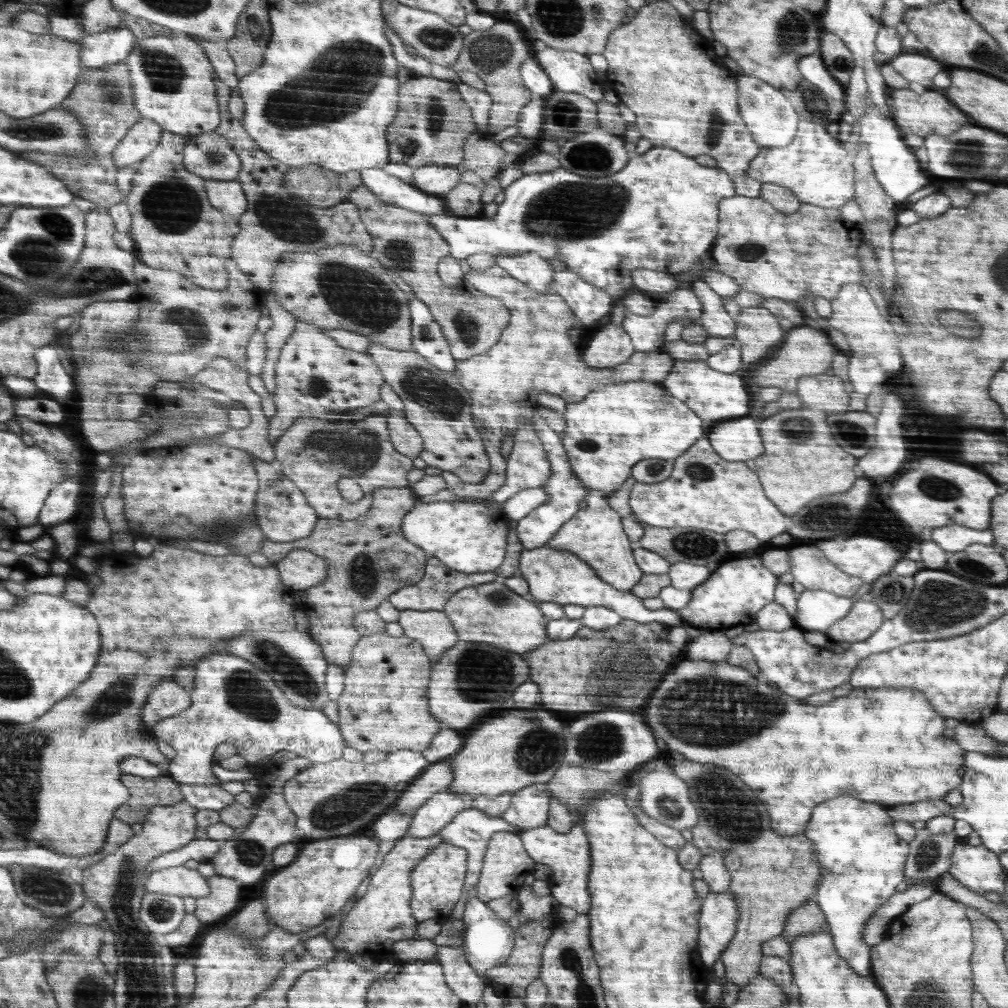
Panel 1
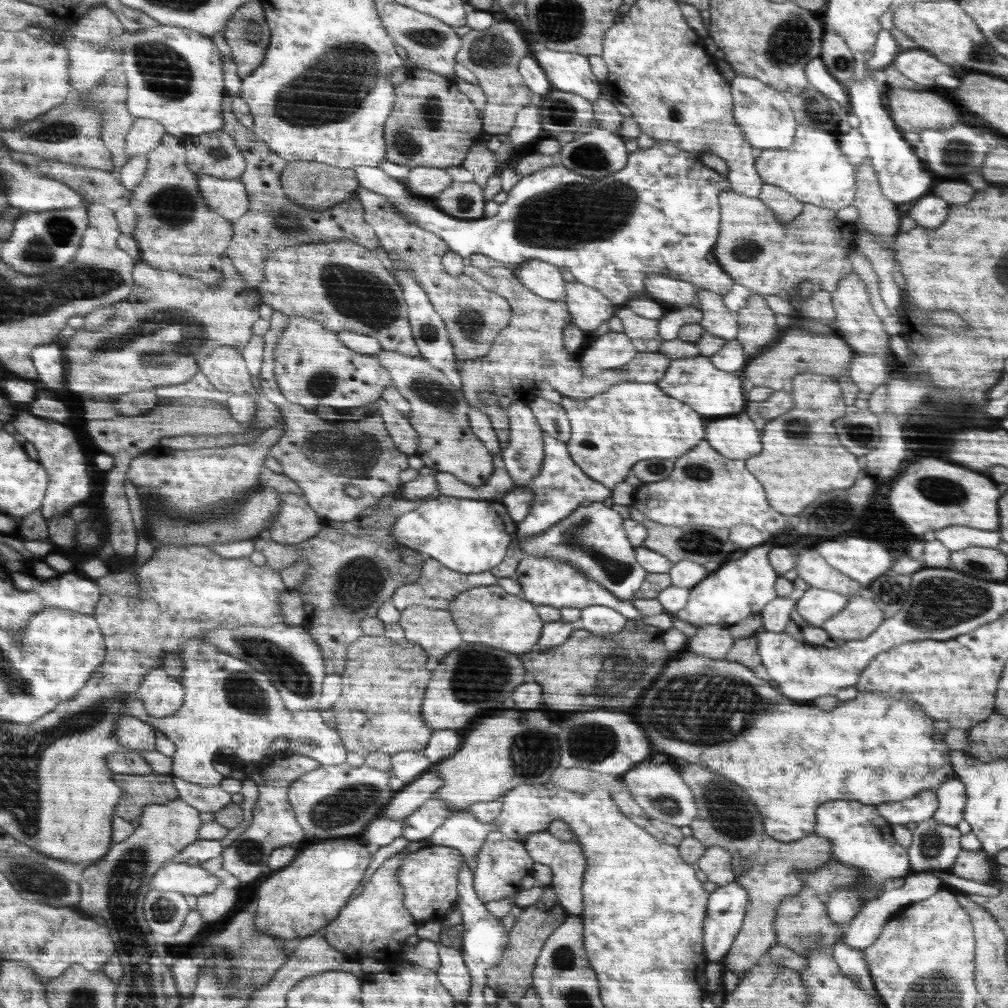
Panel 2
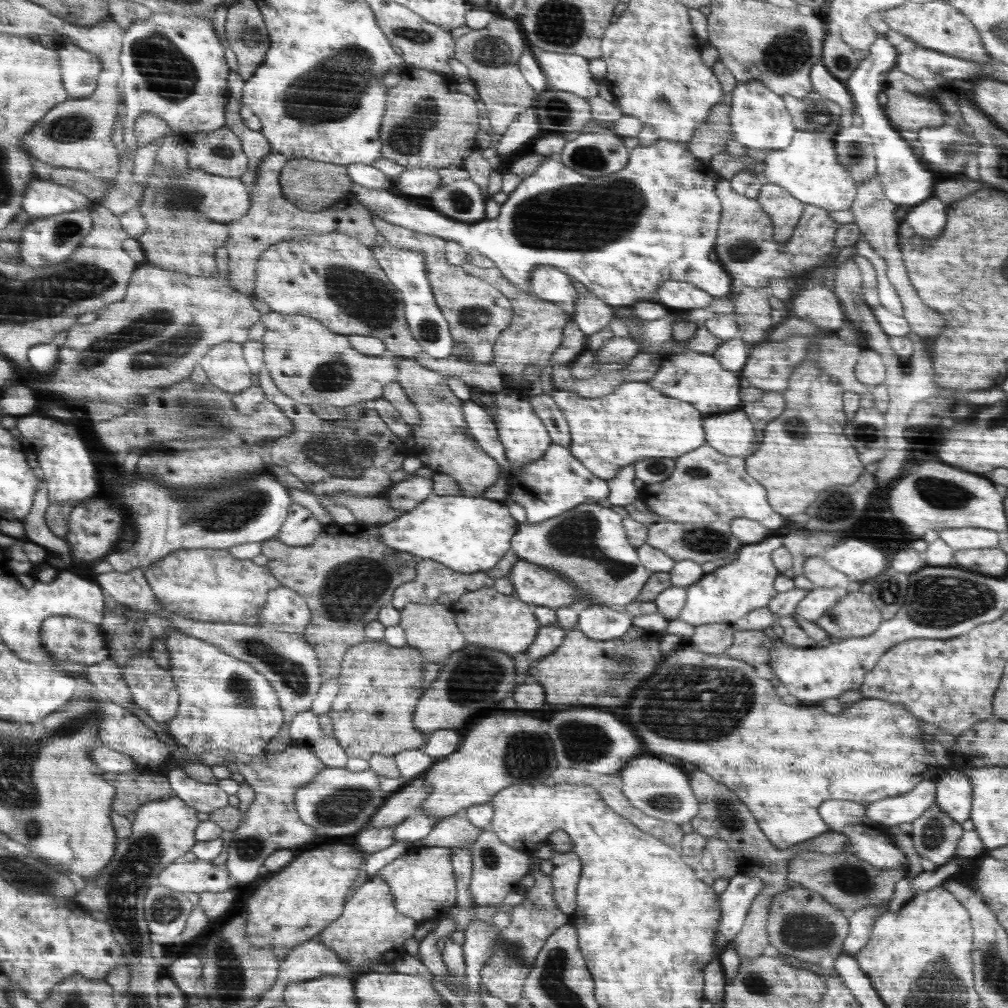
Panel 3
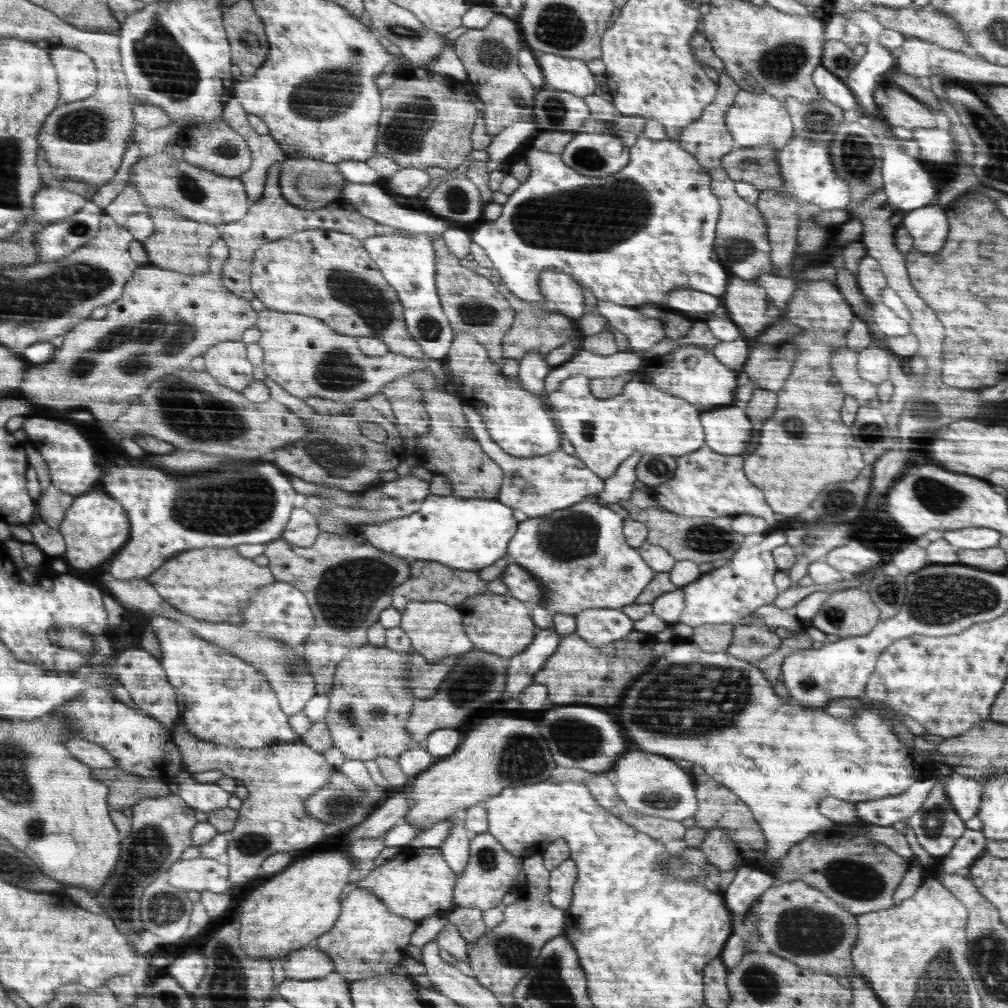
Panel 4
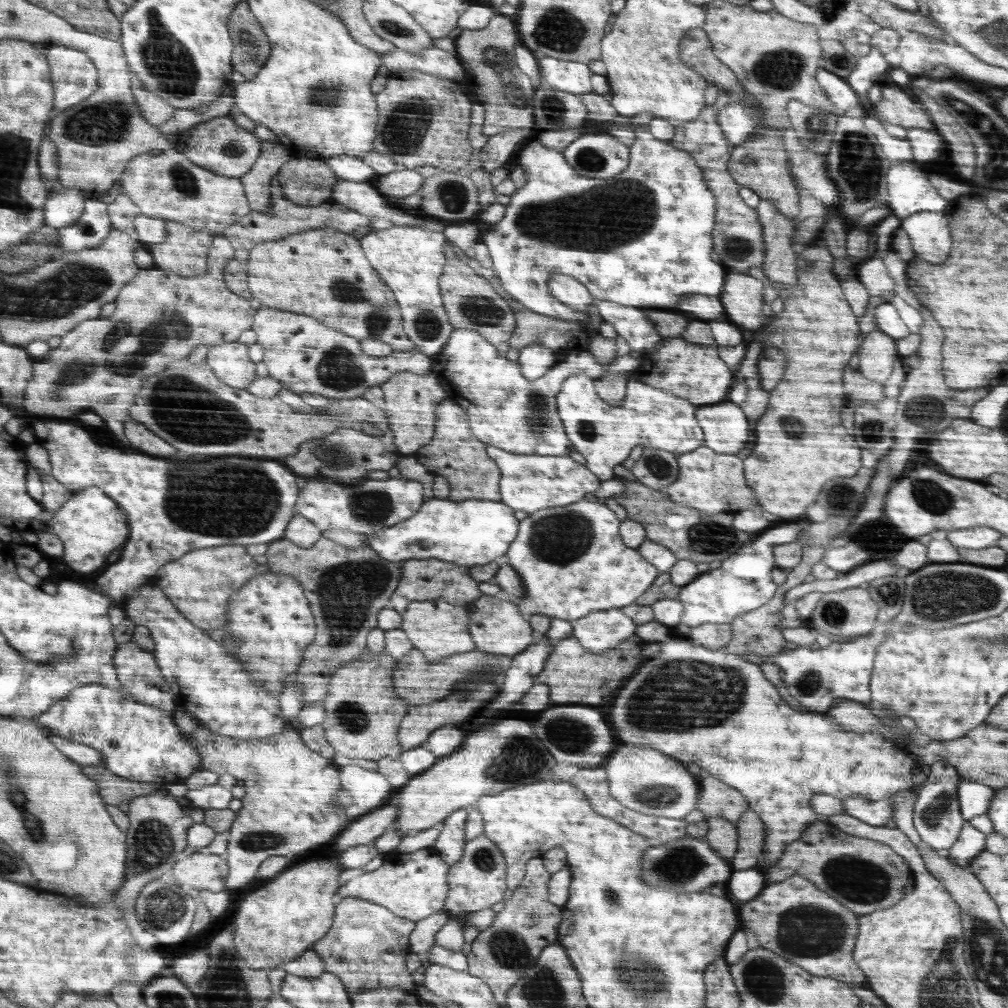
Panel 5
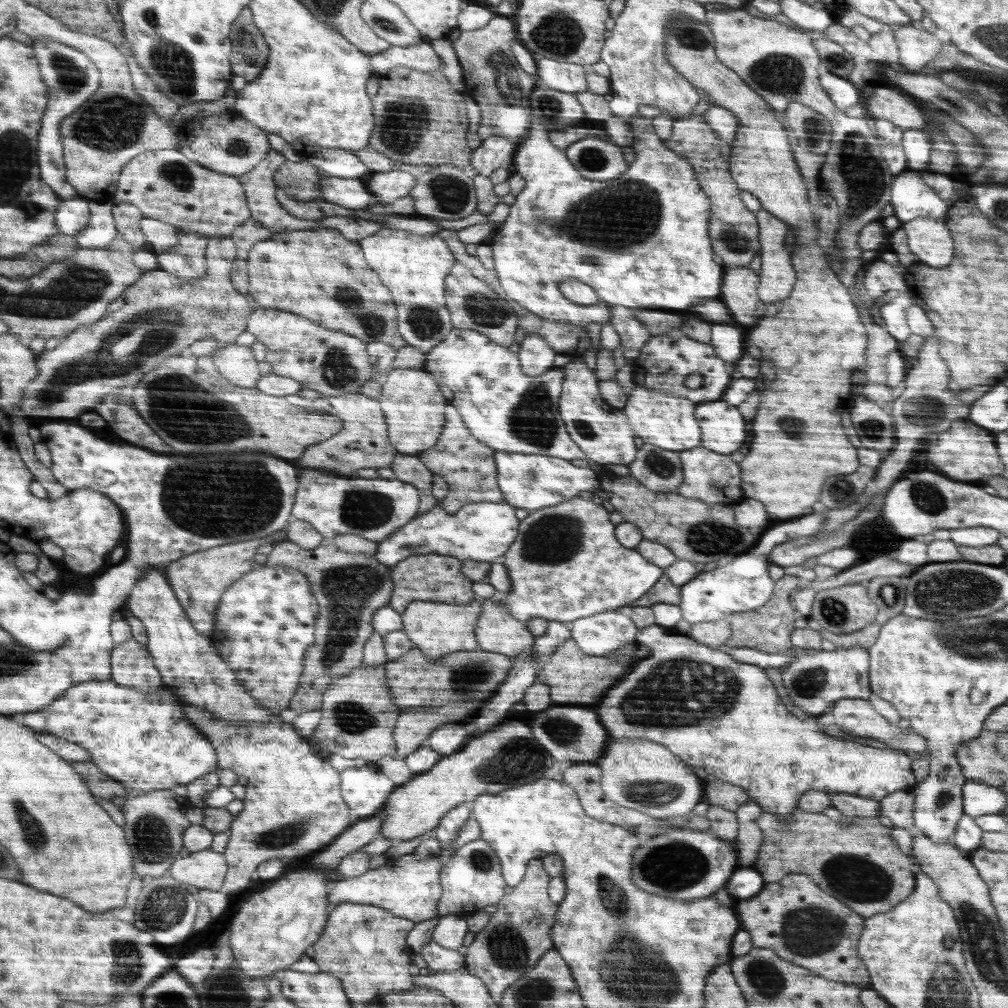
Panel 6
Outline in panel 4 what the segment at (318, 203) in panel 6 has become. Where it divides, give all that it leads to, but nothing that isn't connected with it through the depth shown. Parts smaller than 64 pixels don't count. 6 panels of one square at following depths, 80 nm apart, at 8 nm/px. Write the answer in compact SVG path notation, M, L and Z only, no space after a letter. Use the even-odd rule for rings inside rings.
M274 163L269 168L265 191L260 199L251 203L248 214L244 218L234 221L234 224L228 223L226 226L219 227L219 231L222 232L221 239L229 245L229 259L224 262L222 268L225 287L230 292L237 293L238 296L245 297L248 300L252 300L256 296L252 289L252 270L250 268L252 268L256 252L263 244L286 238L300 231L312 231L314 229L344 232L357 237L361 241L376 235L377 221L364 216L346 199L334 200L328 206L318 210L301 209L288 203L280 193L278 179L281 174L281 165L280 163Z

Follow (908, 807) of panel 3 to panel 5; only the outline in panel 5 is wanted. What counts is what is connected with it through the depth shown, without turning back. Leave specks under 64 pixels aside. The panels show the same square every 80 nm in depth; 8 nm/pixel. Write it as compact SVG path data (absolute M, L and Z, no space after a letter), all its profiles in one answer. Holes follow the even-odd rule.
M852 797L842 800L846 814L872 826L885 825L893 818L893 800L866 800L862 797Z

